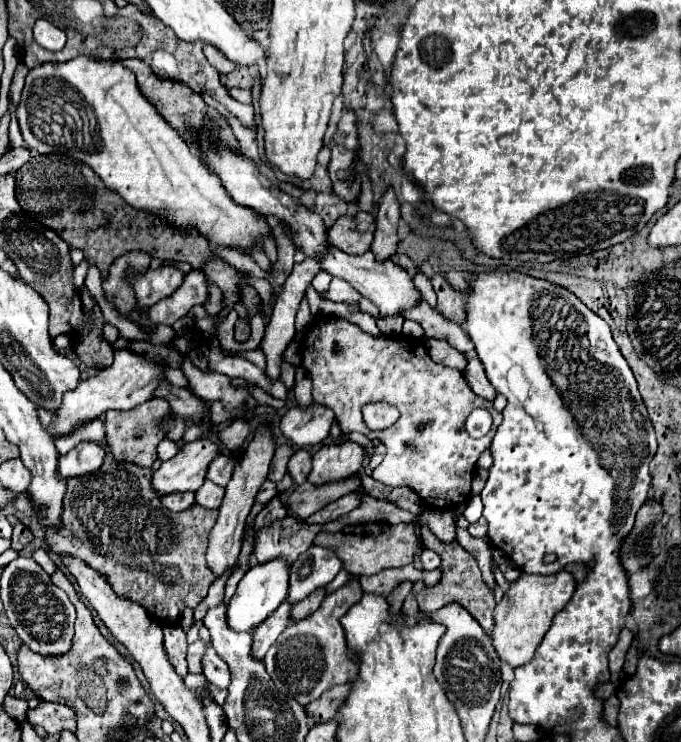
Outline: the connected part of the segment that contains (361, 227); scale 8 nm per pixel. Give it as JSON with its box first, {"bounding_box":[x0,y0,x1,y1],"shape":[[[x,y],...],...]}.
{"bounding_box":[328,212,376,254],"shape":[[[358,212],[356,216],[342,216],[328,230],[328,242],[348,254],[364,254],[370,250],[376,232],[376,216]]]}

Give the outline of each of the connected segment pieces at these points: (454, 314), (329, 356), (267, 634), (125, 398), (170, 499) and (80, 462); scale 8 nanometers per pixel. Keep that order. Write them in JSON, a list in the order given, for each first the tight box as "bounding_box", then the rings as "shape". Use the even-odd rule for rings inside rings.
[{"bounding_box":[432,272,466,324],"shape":[[[436,272],[434,278],[432,278],[432,286],[434,286],[434,292],[438,296],[438,312],[442,312],[442,316],[446,316],[446,320],[454,320],[456,324],[462,324],[464,322],[464,316],[466,316],[466,304],[462,300],[462,296],[448,284],[448,280]]]},{"bounding_box":[300,318,502,508],"shape":[[[342,318],[316,320],[302,336],[300,356],[302,356],[302,366],[306,368],[306,372],[312,380],[312,398],[318,404],[324,404],[330,410],[334,410],[342,432],[346,436],[350,432],[376,434],[376,438],[386,446],[386,456],[384,456],[382,464],[372,472],[374,480],[378,480],[386,486],[408,486],[432,508],[454,508],[468,500],[470,482],[472,482],[472,474],[474,474],[478,456],[486,448],[490,448],[494,432],[502,422],[502,414],[492,408],[492,402],[488,402],[472,392],[472,388],[468,386],[468,382],[464,380],[464,374],[460,370],[432,362],[428,356],[426,344],[420,338],[412,338],[406,334],[370,336],[364,330],[360,330],[358,326],[354,326]],[[380,400],[394,404],[400,410],[400,418],[388,430],[372,432],[362,420],[362,406],[366,402],[380,402]],[[474,408],[486,408],[494,416],[490,432],[486,436],[482,436],[480,440],[470,438],[464,428],[464,422]]]},{"bounding_box":[252,602,292,660],"shape":[[[282,602],[278,610],[274,610],[274,616],[270,620],[264,620],[254,628],[252,632],[252,656],[256,660],[264,660],[264,654],[268,648],[276,642],[276,638],[284,632],[284,628],[290,624],[290,610],[292,606],[288,602]]]},{"bounding_box":[46,350,164,438],"shape":[[[114,350],[114,364],[110,368],[100,370],[94,378],[80,380],[76,390],[68,390],[64,394],[62,404],[56,410],[46,432],[52,438],[68,436],[74,428],[88,424],[90,420],[100,418],[106,410],[130,410],[130,408],[150,400],[154,390],[158,388],[158,384],[164,380],[162,366],[164,366],[164,362],[148,360],[148,358],[138,356],[130,350]]]},{"bounding_box":[162,492,196,512],"shape":[[[178,492],[178,494],[170,494],[162,498],[162,506],[170,512],[184,512],[188,508],[192,508],[196,504],[194,500],[194,492]]]},{"bounding_box":[58,442,104,480],"shape":[[[82,442],[76,444],[66,456],[60,456],[58,472],[62,480],[68,480],[72,476],[96,472],[102,466],[102,462],[104,462],[104,448],[94,442]]]}]

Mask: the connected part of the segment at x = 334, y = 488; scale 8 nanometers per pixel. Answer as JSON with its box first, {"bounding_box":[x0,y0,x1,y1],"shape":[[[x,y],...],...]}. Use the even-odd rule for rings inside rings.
{"bounding_box":[286,476,360,520],"shape":[[[356,476],[350,478],[350,480],[342,480],[342,482],[326,484],[326,486],[318,486],[318,488],[304,482],[290,494],[286,506],[292,510],[292,514],[296,518],[304,520],[310,514],[318,512],[320,508],[324,508],[326,504],[338,500],[340,496],[344,496],[348,492],[354,492],[358,486],[360,486],[360,480]]]}

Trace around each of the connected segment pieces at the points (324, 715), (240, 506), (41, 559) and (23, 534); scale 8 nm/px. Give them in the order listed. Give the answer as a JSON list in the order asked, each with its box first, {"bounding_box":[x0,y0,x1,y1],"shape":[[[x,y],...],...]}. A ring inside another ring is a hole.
[{"bounding_box":[306,684,350,724],"shape":[[[342,684],[342,686],[334,686],[330,690],[326,690],[318,700],[312,700],[310,704],[306,704],[306,714],[310,718],[314,718],[316,724],[320,722],[330,722],[334,718],[334,714],[338,712],[338,706],[342,706],[342,702],[346,700],[350,692],[350,684]]]},{"bounding_box":[206,428,274,578],"shape":[[[262,428],[262,430],[256,432],[254,440],[248,444],[246,454],[242,454],[240,460],[236,460],[234,474],[232,474],[228,486],[226,486],[226,494],[224,494],[224,500],[222,500],[222,506],[220,506],[218,520],[216,520],[216,524],[214,524],[212,532],[210,532],[210,538],[208,538],[206,564],[210,566],[210,570],[214,572],[216,578],[224,576],[238,562],[246,518],[248,518],[248,514],[250,514],[250,510],[254,506],[254,498],[256,498],[262,482],[266,480],[272,456],[274,456],[274,438],[272,438],[272,432],[270,432],[270,428]]]},{"bounding_box":[32,548,56,574],"shape":[[[38,548],[34,554],[32,554],[32,560],[36,562],[36,564],[40,564],[48,574],[52,574],[54,570],[56,570],[56,564],[54,564],[54,560],[50,558],[50,554],[44,550],[44,548]]]},{"bounding_box":[8,514,32,550],"shape":[[[8,514],[8,520],[10,520],[10,524],[12,524],[12,528],[14,528],[14,536],[12,536],[12,548],[14,550],[22,550],[28,542],[30,542],[30,536],[28,533],[32,534],[29,528],[26,528],[14,514]]]}]

